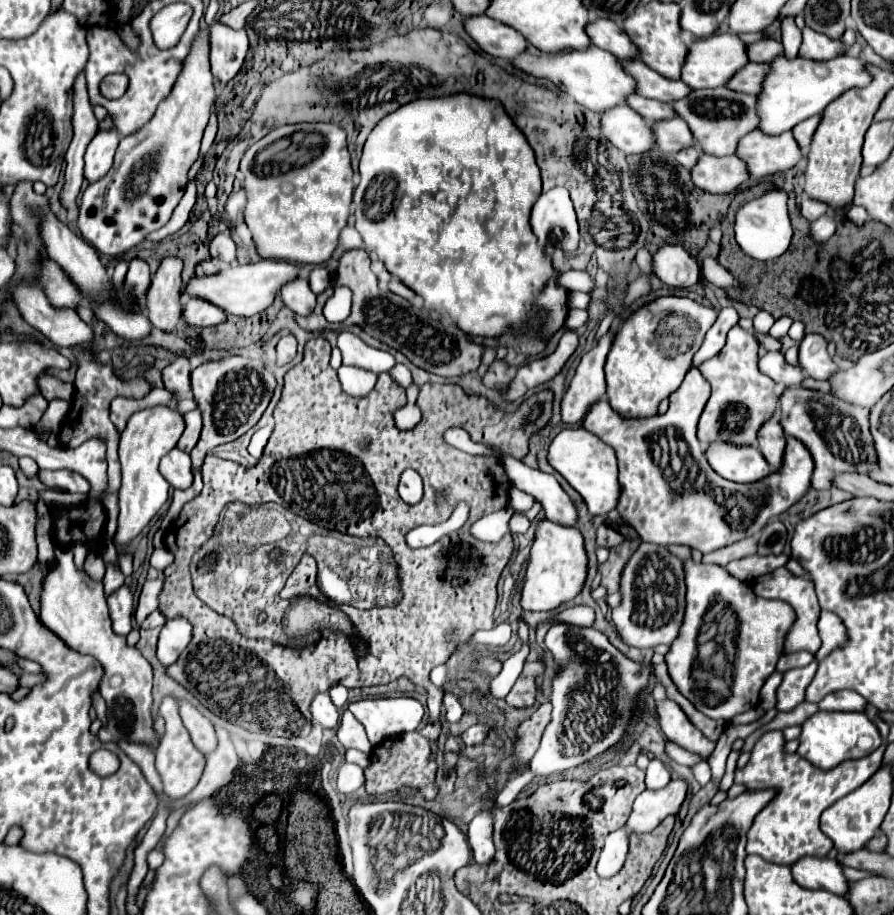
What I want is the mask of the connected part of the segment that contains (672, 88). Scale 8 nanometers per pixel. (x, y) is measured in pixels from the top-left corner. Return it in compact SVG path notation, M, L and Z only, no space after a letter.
M625 61L623 63L633 77L637 77L637 93L649 99L657 99L663 103L675 103L685 99L693 89L683 81L669 81L649 69L643 61Z

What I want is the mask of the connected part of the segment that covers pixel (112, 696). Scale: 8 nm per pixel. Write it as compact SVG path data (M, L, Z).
M55 547L55 567L43 579L41 593L41 621L53 631L67 647L81 655L95 657L103 667L103 679L99 691L107 703L107 723L99 729L101 741L131 741L143 743L157 751L159 735L153 727L153 673L149 661L137 647L129 647L123 635L117 635L111 627L103 585L93 581L87 573L79 573L73 563L73 551Z

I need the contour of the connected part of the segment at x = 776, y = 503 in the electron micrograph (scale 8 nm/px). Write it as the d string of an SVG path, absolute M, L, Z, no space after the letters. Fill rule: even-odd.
M691 369L685 375L681 387L669 397L669 409L663 415L653 415L653 417L647 417L647 419L625 419L617 411L611 409L607 399L601 399L601 403L597 403L587 413L587 417L583 421L583 427L587 431L595 433L601 441L605 441L617 453L619 483L621 483L621 497L619 497L617 511L619 511L621 519L627 525L631 525L641 535L643 541L665 543L665 545L687 545L691 549L701 551L703 555L711 553L711 551L717 551L721 547L727 547L731 543L737 543L737 541L741 541L745 537L757 535L769 523L771 517L777 517L777 515L785 513L791 505L795 505L811 489L811 473L813 473L813 457L811 457L811 453L807 453L807 449L805 449L805 445L801 445L801 441L797 441L793 437L787 437L787 447L785 447L783 463L781 463L781 467L777 471L771 471L767 477L763 477L763 479L759 479L755 483L741 485L741 483L733 483L733 481L727 481L721 475L717 475L709 467L709 463L707 463L707 459L705 459L705 455L703 455L703 451L699 447L699 439L697 439L697 421L699 421L699 417L703 413L703 407L705 407L707 399L709 399L709 383L699 373L699 369ZM649 421L673 421L673 427L687 441L689 453L695 457L695 461L699 463L699 469L707 477L707 487L703 491L685 489L683 493L675 493L669 487L667 479L663 477L659 465L655 465L653 455L651 455L651 447L649 447Z

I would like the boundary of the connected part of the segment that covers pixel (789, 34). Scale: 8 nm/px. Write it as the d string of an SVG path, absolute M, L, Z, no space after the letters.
M785 17L783 19L783 37L781 43L785 47L785 55L789 59L793 59L799 53L799 45L801 45L801 29L797 29L795 25L795 17Z

